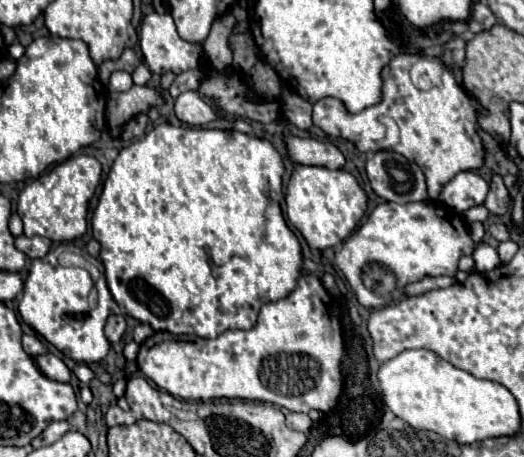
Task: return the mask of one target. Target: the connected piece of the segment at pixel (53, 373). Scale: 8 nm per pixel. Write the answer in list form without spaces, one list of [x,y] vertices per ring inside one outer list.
[[[43,354],[43,356],[37,356],[37,366],[41,368],[41,372],[45,376],[49,376],[51,380],[57,380],[57,382],[69,382],[71,378],[71,370],[65,366],[65,362],[53,354]]]

